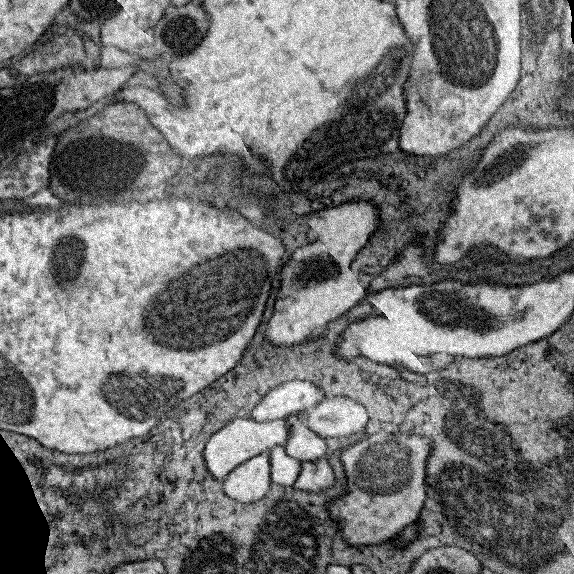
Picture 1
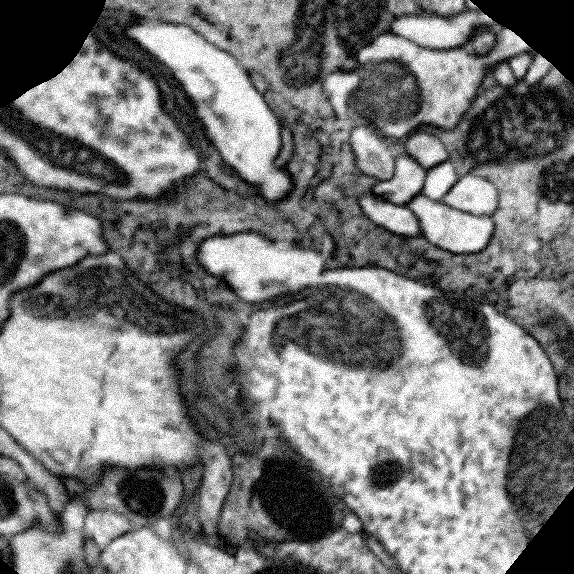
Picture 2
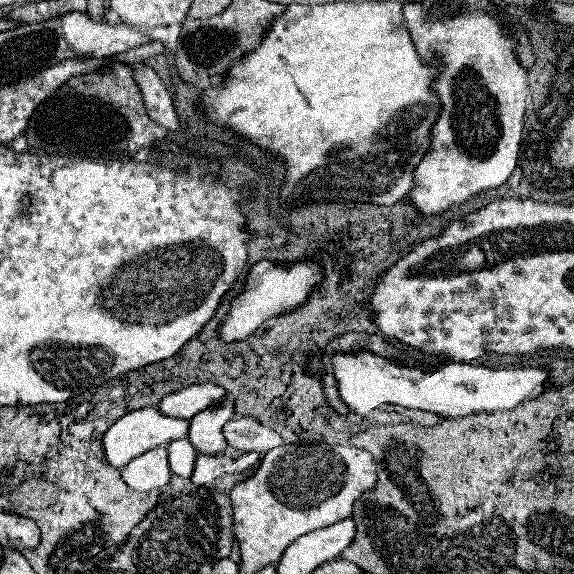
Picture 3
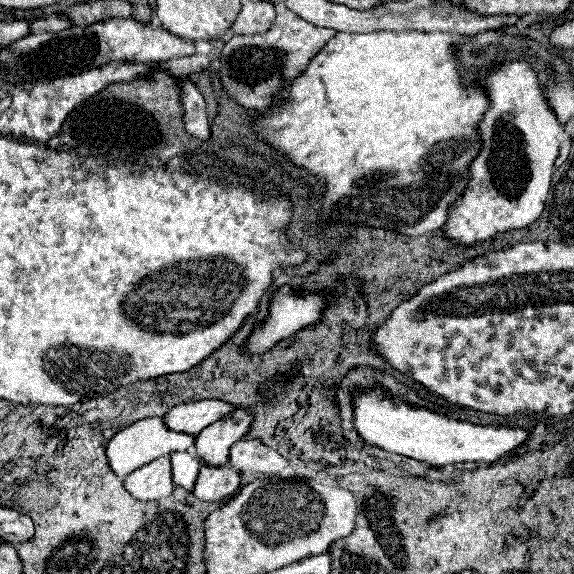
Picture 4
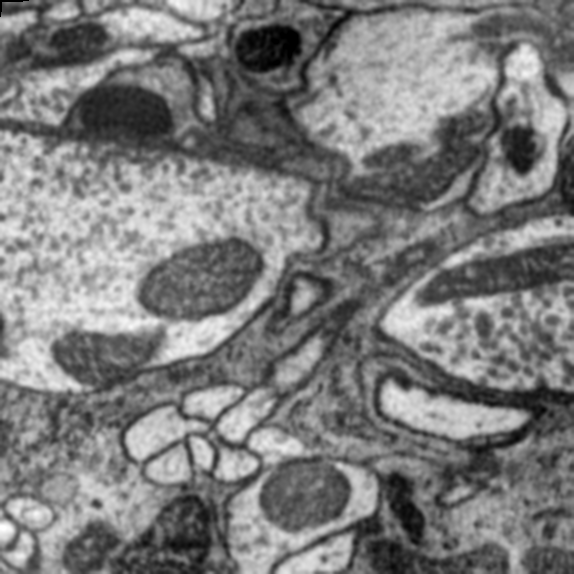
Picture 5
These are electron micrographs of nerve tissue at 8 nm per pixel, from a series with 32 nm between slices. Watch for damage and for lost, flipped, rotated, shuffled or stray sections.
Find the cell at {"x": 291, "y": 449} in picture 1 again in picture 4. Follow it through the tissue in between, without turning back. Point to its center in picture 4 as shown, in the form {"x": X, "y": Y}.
{"x": 213, "y": 446}

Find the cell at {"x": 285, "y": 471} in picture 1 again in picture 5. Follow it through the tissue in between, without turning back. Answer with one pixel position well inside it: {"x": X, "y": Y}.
{"x": 203, "y": 456}

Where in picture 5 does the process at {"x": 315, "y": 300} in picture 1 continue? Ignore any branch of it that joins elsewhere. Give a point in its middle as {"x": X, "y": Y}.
{"x": 304, "y": 294}

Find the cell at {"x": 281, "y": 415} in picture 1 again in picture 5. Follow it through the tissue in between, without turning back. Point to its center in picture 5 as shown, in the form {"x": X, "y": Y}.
{"x": 209, "y": 403}

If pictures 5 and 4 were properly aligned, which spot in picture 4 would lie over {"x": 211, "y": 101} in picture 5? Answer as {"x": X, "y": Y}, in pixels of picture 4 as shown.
{"x": 202, "y": 116}

